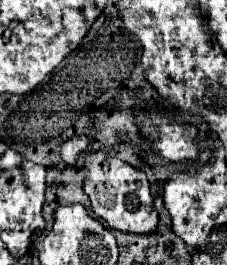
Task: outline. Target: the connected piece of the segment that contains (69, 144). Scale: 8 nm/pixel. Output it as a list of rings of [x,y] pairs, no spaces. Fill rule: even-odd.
[[[73,136],[71,140],[67,140],[67,142],[61,146],[61,158],[63,158],[63,162],[65,162],[67,166],[73,166],[77,154],[85,152],[87,144],[89,144],[89,138],[87,138],[87,136]]]

